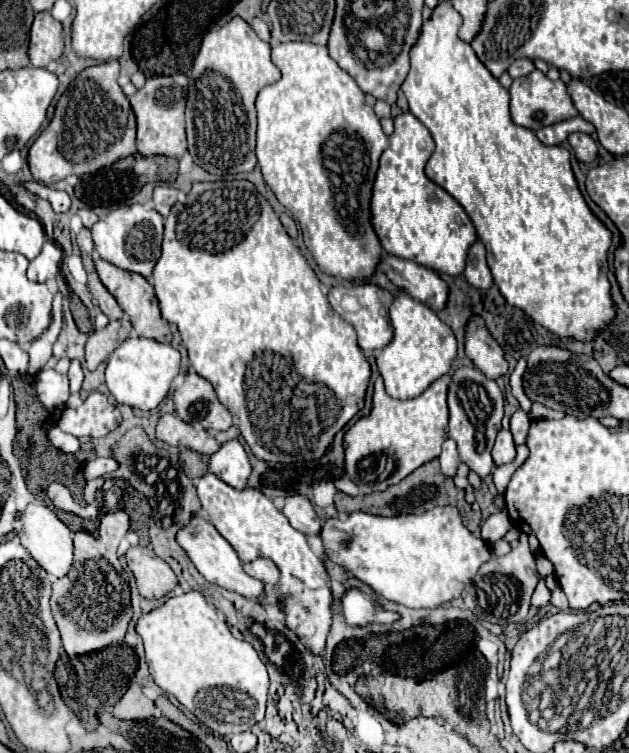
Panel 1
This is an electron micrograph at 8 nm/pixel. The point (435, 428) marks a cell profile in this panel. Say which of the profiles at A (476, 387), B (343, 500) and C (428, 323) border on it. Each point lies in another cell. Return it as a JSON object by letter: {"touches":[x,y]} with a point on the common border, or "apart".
{"A":{"touches":[447,405]},"B":{"touches":[401,479]},"C":{"touches":[411,397]}}

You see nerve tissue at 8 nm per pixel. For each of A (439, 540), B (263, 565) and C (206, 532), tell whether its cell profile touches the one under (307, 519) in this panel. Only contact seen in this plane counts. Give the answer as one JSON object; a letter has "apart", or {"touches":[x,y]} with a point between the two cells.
{"A":{"touches":[321,528]},"B":"apart","C":"apart"}

